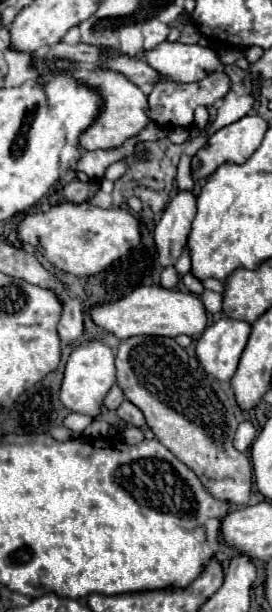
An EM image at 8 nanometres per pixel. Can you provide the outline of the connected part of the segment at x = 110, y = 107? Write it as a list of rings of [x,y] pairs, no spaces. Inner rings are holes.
[[[31,56],[31,68],[37,72],[37,76],[55,76],[55,74],[69,74],[71,78],[83,82],[89,88],[95,88],[99,98],[101,98],[101,110],[95,118],[95,122],[85,128],[81,132],[81,140],[79,144],[85,150],[105,150],[105,148],[117,148],[121,146],[127,138],[139,134],[139,130],[149,122],[147,116],[147,96],[139,90],[139,86],[135,86],[131,80],[127,80],[121,72],[115,70],[103,70],[103,68],[93,68],[93,70],[85,70],[79,66],[79,62],[69,62],[63,64],[61,60],[55,60],[53,64],[47,64],[41,58]]]

